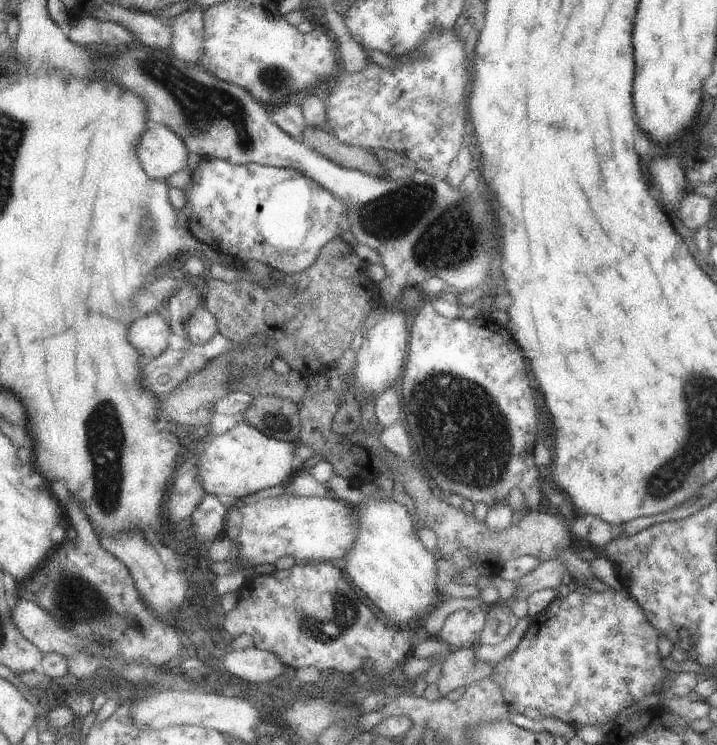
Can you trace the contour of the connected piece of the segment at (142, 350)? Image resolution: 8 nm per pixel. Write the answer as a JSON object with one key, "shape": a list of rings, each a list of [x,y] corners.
{"shape":[[[156,312],[132,321],[126,328],[126,342],[145,360],[157,357],[168,345],[170,327]]]}

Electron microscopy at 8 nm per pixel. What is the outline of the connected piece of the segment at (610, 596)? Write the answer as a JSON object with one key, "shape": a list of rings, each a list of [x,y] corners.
{"shape":[[[625,587],[620,590],[601,590],[587,588],[572,588],[565,597],[555,597],[548,606],[538,614],[530,618],[531,625],[525,630],[524,636],[513,652],[511,652],[503,661],[495,664],[493,671],[488,677],[502,693],[503,701],[511,708],[513,712],[521,713],[525,717],[538,720],[540,717],[554,716],[555,718],[568,723],[572,727],[583,725],[608,725],[615,720],[620,713],[629,713],[634,702],[640,700],[647,694],[657,694],[659,688],[669,678],[665,669],[661,669],[660,657],[656,648],[658,633],[645,619],[643,610],[637,605],[637,602],[628,594]]]}

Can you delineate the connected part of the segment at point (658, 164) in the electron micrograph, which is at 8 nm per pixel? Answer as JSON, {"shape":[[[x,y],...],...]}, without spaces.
{"shape":[[[661,156],[653,158],[647,166],[647,172],[653,178],[653,184],[657,186],[657,196],[663,210],[668,214],[674,213],[678,197],[683,195],[686,189],[684,172],[679,168],[675,156]]]}

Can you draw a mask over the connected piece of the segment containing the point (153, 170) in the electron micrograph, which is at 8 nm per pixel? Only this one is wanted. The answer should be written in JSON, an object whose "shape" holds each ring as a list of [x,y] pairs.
{"shape":[[[142,121],[135,151],[141,169],[153,179],[165,181],[170,174],[186,166],[188,151],[183,142],[169,128],[152,121]]]}

